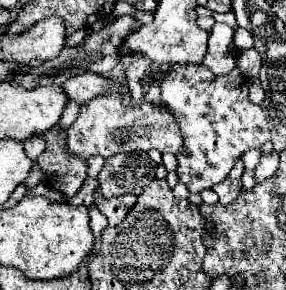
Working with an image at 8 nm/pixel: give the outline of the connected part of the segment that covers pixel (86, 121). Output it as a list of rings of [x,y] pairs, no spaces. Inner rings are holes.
[[[115,92],[97,96],[95,100],[83,104],[79,118],[67,130],[67,150],[73,156],[81,156],[85,160],[91,156],[109,158],[119,152],[133,152],[133,150],[149,152],[151,148],[157,148],[159,152],[177,154],[181,146],[183,138],[179,126],[167,108],[157,108],[149,102],[143,102],[141,108],[125,106]]]

